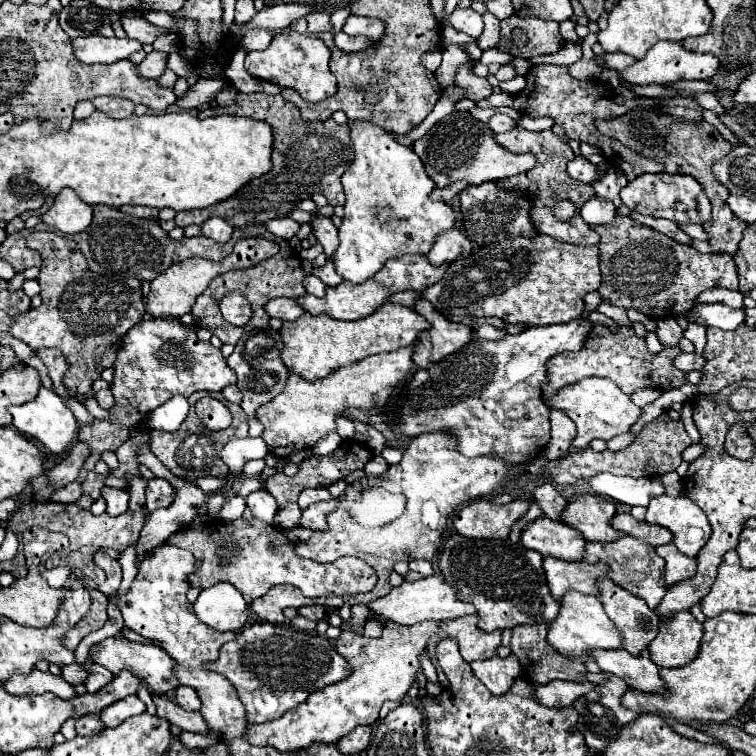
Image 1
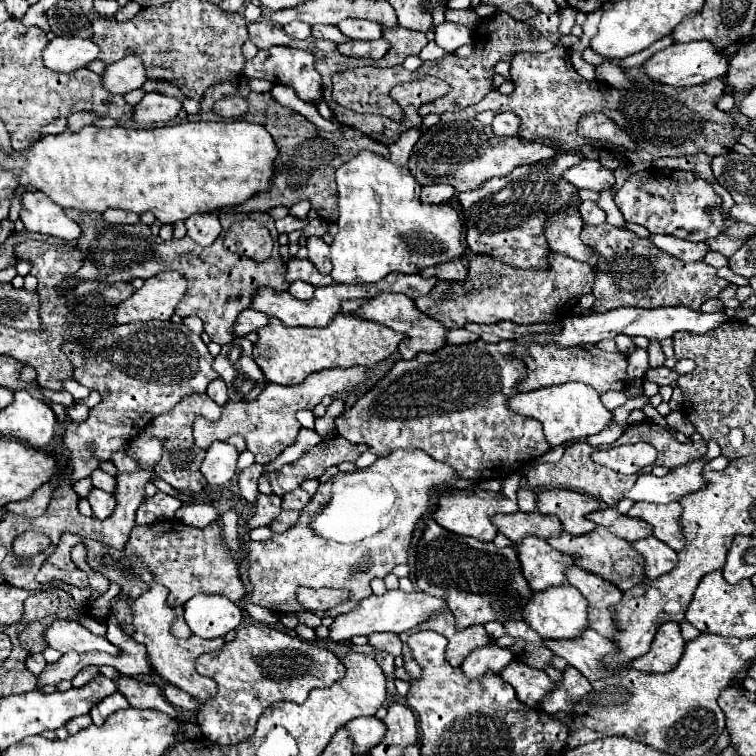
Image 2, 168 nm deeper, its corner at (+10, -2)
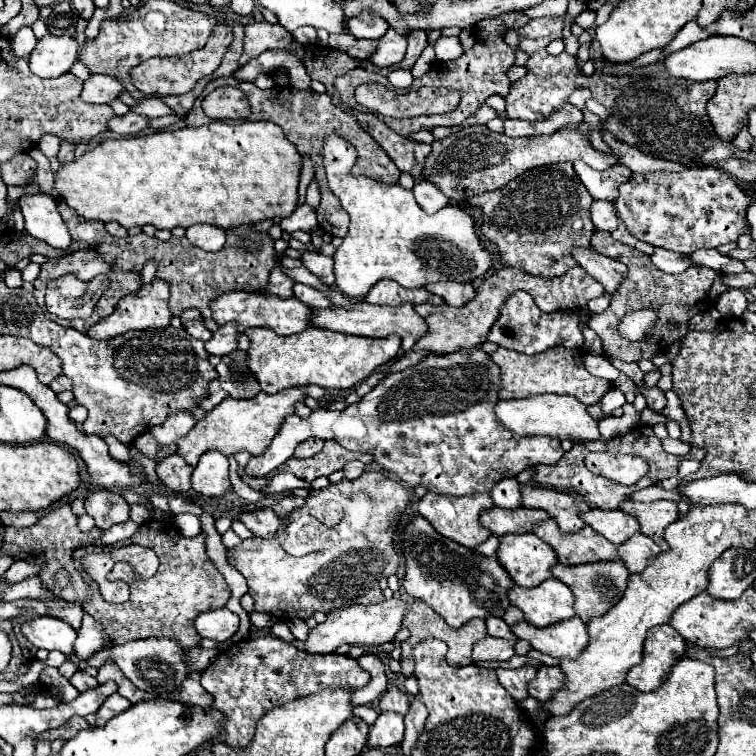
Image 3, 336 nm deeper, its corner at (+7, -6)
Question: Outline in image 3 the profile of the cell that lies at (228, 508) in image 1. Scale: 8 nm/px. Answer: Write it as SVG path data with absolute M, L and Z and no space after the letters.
M191 513L175 515L173 523L179 529L179 533L183 533L187 537L195 537L195 535L201 533L201 519L197 515L191 515Z

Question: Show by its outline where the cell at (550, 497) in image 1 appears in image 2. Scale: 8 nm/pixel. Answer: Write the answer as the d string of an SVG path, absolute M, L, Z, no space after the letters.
M518 489L518 507L524 513L532 513L536 511L536 495L530 489Z

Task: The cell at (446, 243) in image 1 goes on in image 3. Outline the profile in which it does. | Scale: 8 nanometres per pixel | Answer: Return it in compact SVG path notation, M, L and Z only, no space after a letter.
M443 281L443 283L429 283L425 287L427 291L439 295L445 299L445 303L453 307L465 305L469 299L475 297L475 289L471 283L455 283L455 281Z

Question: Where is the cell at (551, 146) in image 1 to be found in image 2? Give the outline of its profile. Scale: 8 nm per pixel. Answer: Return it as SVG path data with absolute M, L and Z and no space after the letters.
M570 207L570 209L554 215L552 219L548 219L544 233L546 233L548 245L552 251L596 267L598 253L580 241L582 227L584 225L582 225L580 213L576 211L576 207Z

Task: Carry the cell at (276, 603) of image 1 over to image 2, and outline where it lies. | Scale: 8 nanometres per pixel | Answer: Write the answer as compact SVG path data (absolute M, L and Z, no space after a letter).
M394 451L386 457L378 457L368 469L356 469L354 473L338 473L336 477L328 479L324 485L318 487L318 491L302 509L298 521L288 531L276 533L268 541L246 543L248 579L254 587L248 601L276 613L296 613L306 611L296 599L298 587L332 587L350 591L350 597L348 601L330 611L318 611L318 617L334 617L350 611L360 603L360 599L372 595L370 581L374 577L386 577L396 565L408 563L410 537L418 519L428 509L430 489L444 483L446 479L454 479L454 471L448 469L446 463L436 463L430 455L424 455L424 451Z

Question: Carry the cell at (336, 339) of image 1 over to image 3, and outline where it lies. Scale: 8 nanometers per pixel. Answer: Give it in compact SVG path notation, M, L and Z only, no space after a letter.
M257 327L247 329L245 335L251 339L249 367L255 373L265 393L277 393L281 389L299 385L319 385L325 389L351 389L367 379L379 365L393 359L401 347L397 335L389 337L359 337L347 333L335 333L329 329L309 327L307 331L291 337L275 335L271 329Z

